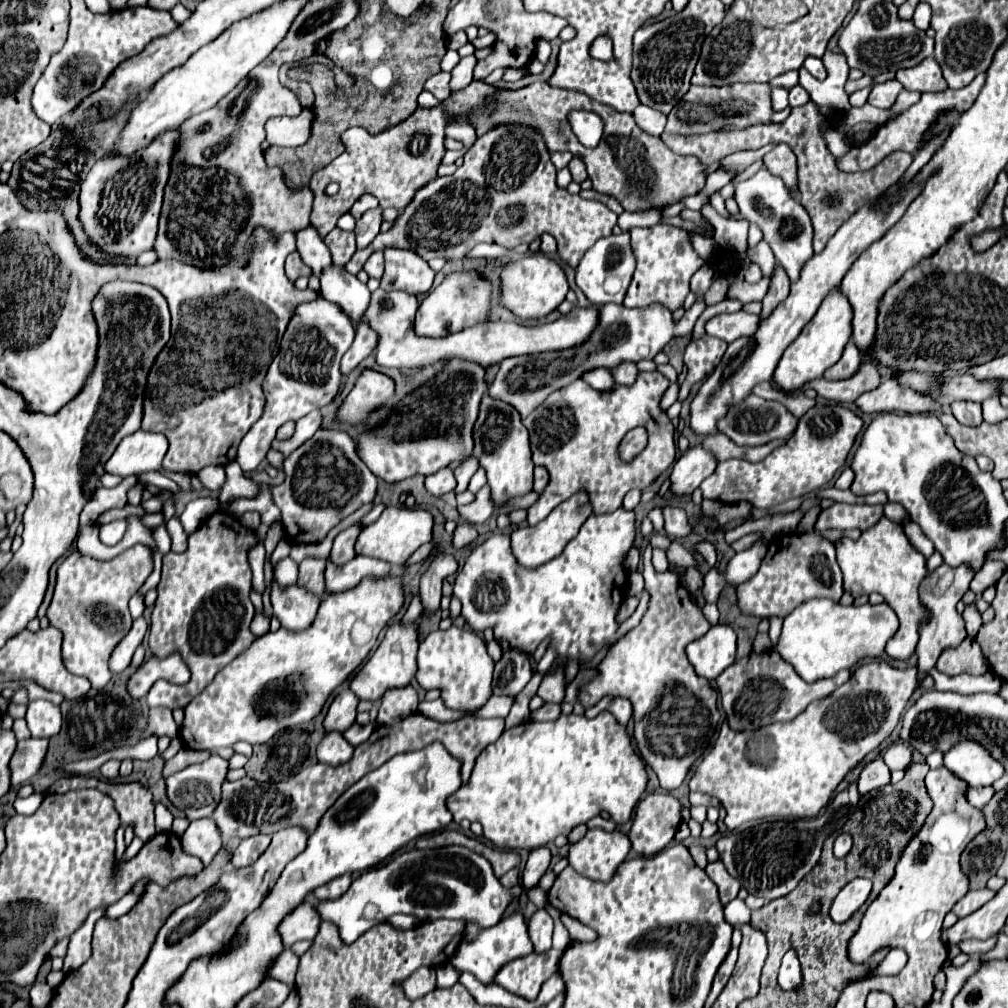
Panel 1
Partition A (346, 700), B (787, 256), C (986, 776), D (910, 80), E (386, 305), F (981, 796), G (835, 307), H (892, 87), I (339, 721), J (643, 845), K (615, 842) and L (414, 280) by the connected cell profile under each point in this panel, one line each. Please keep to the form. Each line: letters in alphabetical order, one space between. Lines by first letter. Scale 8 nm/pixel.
A I
B
C
D
E
F
G
H
J
K
L

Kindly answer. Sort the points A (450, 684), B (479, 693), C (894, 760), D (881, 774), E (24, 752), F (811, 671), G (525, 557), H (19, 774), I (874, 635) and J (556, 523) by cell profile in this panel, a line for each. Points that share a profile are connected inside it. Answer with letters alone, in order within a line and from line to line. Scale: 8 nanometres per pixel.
A B
C
D
E H
F I
G J

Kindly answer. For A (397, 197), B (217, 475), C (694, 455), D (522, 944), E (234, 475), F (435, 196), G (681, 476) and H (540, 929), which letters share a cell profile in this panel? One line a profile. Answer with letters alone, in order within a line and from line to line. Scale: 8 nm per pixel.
A
B
C G
D
E
F
H

